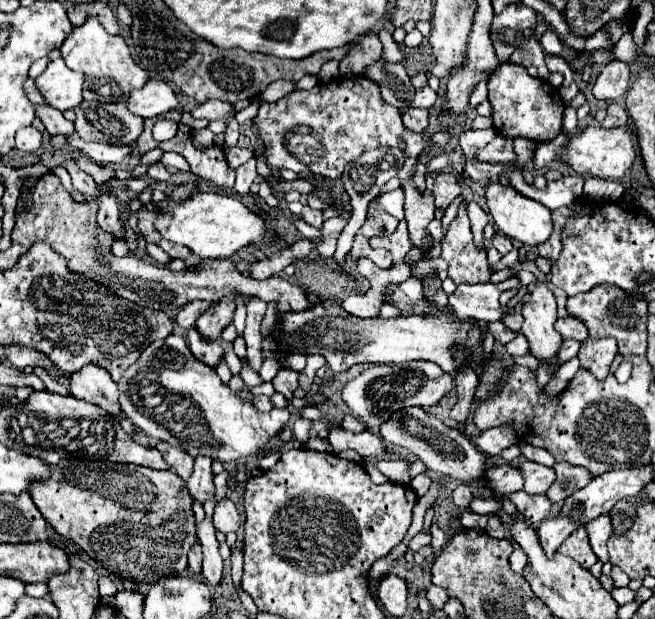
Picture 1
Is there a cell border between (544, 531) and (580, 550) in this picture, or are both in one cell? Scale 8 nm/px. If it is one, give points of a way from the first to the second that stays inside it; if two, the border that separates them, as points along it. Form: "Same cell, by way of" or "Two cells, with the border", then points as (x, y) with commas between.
Two cells, with the border (558, 551), (562, 542), (582, 526)

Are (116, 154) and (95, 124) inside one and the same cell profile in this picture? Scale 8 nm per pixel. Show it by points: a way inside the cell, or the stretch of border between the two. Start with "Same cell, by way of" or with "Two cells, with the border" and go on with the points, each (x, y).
Two cells, with the border (75, 131), (80, 135), (80, 138), (82, 138), (82, 140), (85, 140), (86, 142), (95, 142), (103, 145), (112, 146), (134, 146)

